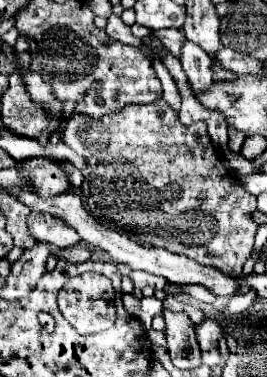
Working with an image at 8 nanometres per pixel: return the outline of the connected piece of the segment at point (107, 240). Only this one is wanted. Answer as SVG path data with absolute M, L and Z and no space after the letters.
M23 192L17 196L23 204L27 204L31 210L35 212L49 212L57 218L61 218L67 226L71 226L83 240L83 244L87 244L89 248L99 248L103 252L107 252L115 262L123 262L127 264L131 270L145 270L145 272L151 272L151 274L157 274L157 276L163 276L167 278L169 282L173 284L179 284L179 286L187 286L187 284L203 284L207 286L209 290L213 290L217 296L227 296L227 294L233 294L239 286L237 282L233 282L231 278L227 278L219 268L215 266L203 266L183 254L173 254L169 250L163 250L163 248L143 248L141 244L129 240L127 236L119 234L117 230L113 228L107 228L107 226L101 226L99 222L95 222L95 218L83 208L83 202L79 196L75 194L59 194L59 196L51 196L47 200L41 200L39 196L35 194L29 194L29 192Z

